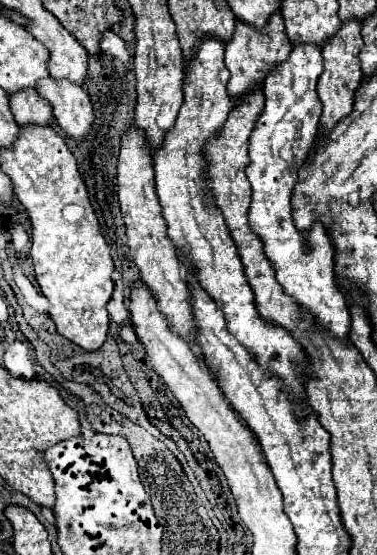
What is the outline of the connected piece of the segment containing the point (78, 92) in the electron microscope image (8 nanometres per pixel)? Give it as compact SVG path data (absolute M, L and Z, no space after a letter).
M45 78L41 80L41 88L37 88L37 92L53 106L57 124L71 140L81 142L89 136L95 114L89 94L81 86L69 84L67 80L55 82L53 78Z

